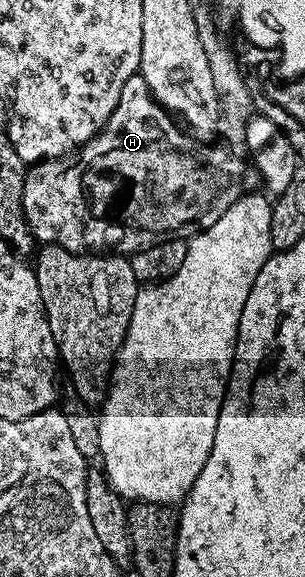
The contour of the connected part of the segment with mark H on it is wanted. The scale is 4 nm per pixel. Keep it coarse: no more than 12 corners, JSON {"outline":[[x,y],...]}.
{"outline":[[129,76],[63,170],[28,169],[36,243],[130,256],[190,240],[245,193]]}

